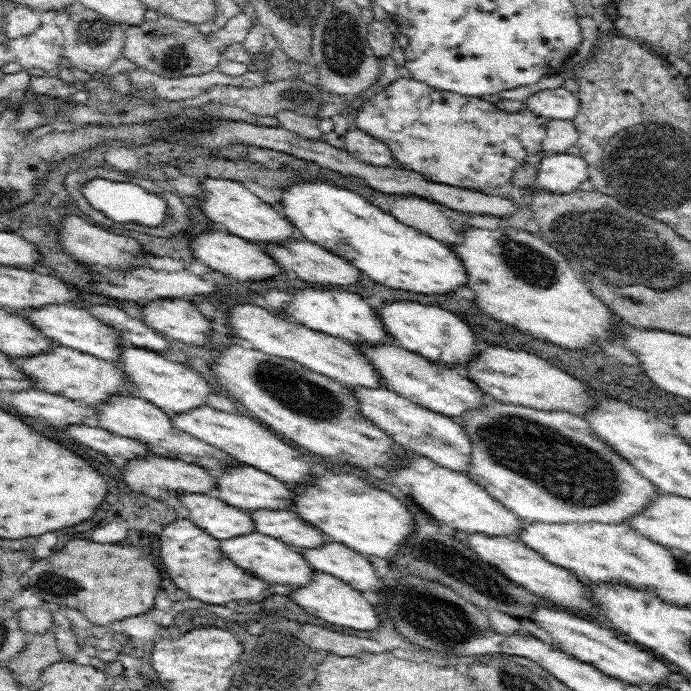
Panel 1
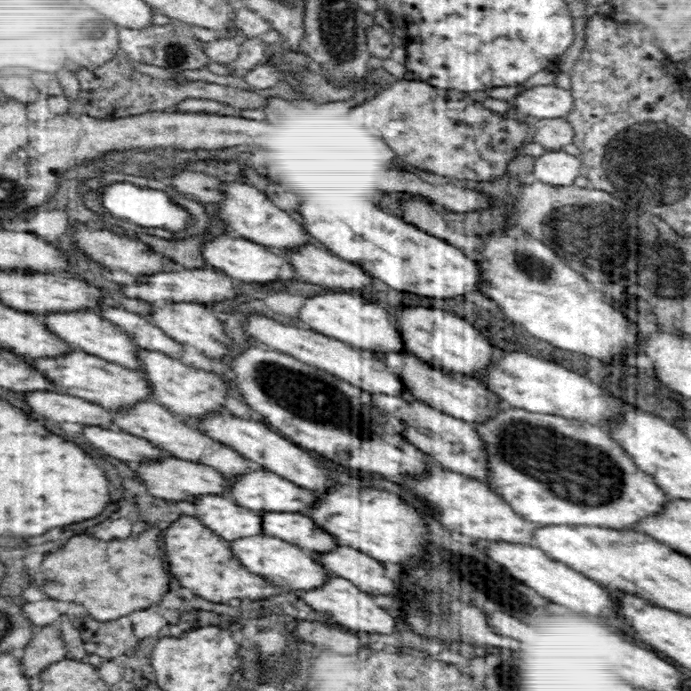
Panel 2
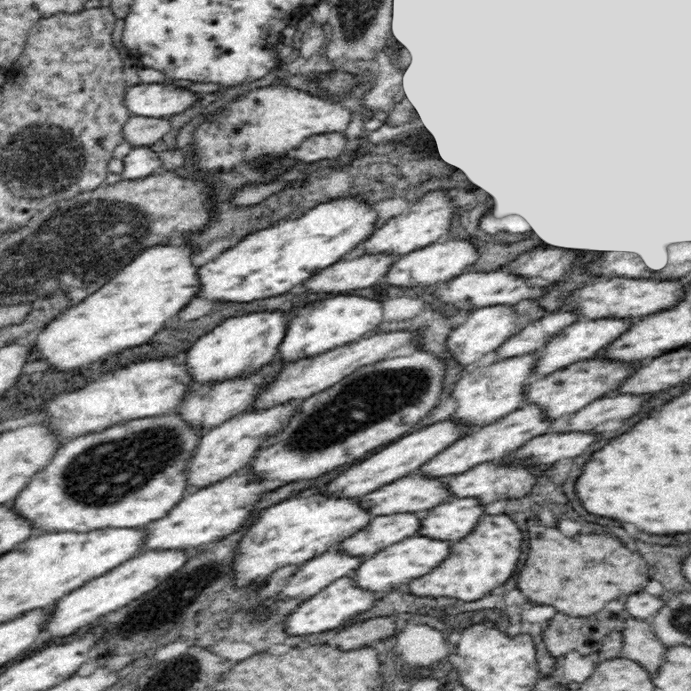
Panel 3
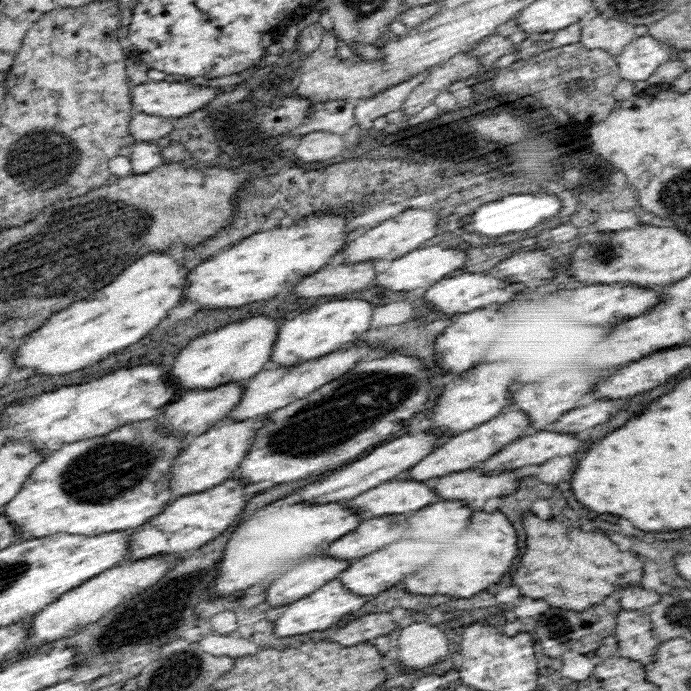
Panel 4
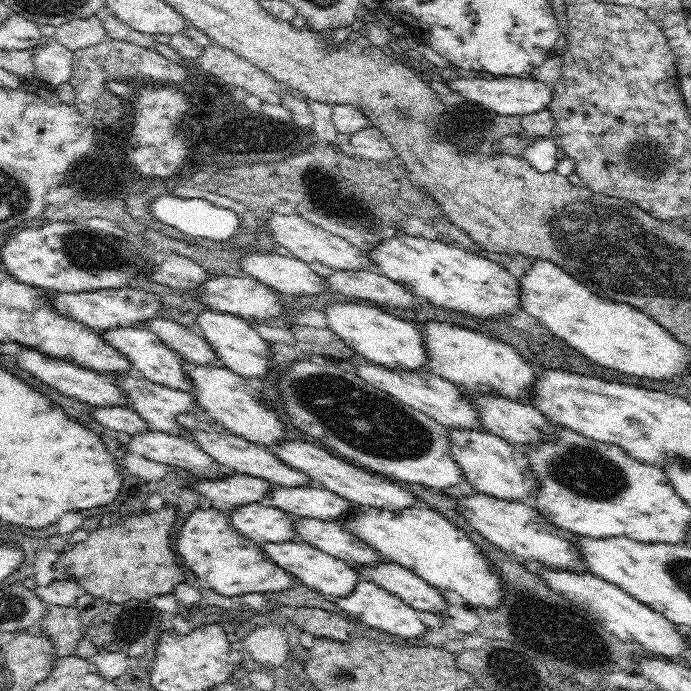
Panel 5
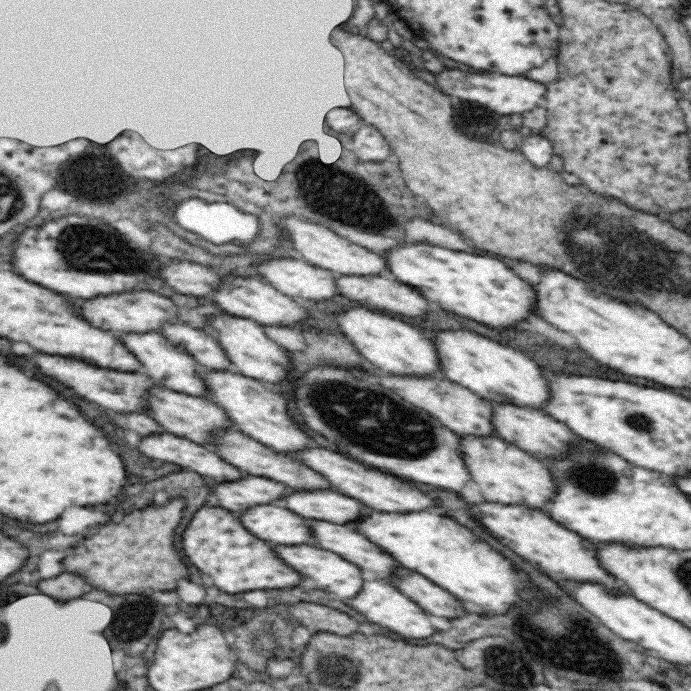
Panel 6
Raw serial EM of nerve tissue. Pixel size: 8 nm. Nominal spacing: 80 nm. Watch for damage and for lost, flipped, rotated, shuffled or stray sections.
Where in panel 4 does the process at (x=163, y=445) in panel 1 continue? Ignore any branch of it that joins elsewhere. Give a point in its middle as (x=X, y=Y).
(x=473, y=446)

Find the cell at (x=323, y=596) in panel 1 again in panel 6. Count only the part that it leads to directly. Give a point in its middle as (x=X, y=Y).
(x=384, y=605)

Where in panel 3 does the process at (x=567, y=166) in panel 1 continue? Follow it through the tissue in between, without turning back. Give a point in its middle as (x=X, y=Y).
(x=141, y=161)

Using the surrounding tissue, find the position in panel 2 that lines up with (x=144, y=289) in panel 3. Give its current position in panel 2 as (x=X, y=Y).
(x=546, y=289)

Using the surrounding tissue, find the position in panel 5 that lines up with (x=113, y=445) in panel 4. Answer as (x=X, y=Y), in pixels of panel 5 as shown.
(x=577, y=445)

